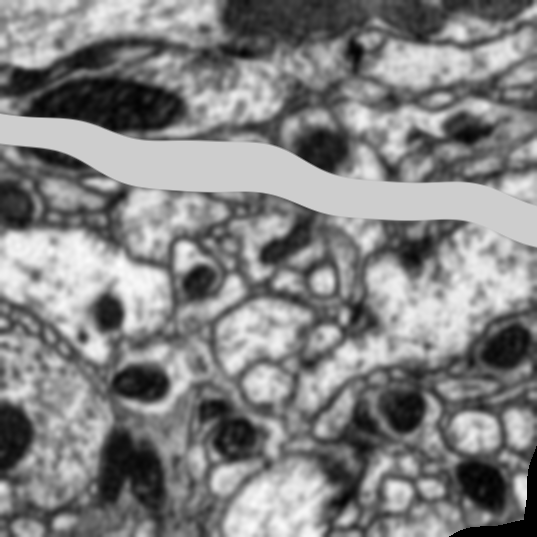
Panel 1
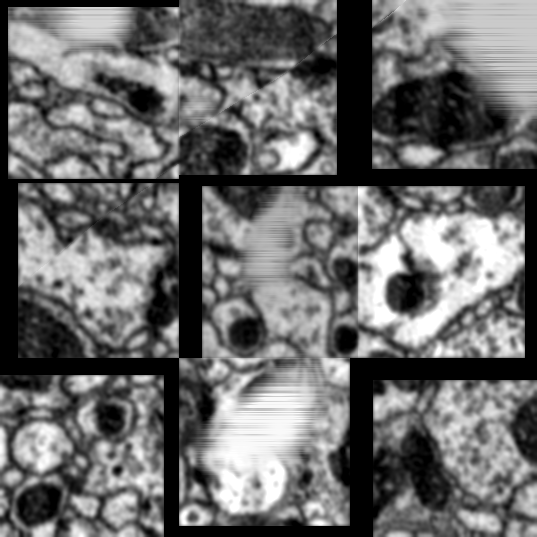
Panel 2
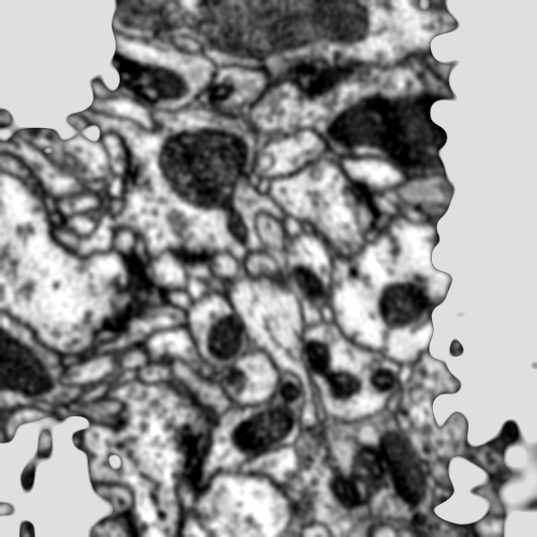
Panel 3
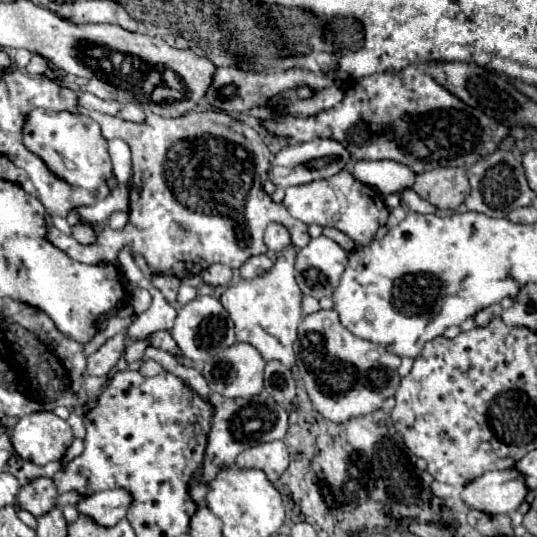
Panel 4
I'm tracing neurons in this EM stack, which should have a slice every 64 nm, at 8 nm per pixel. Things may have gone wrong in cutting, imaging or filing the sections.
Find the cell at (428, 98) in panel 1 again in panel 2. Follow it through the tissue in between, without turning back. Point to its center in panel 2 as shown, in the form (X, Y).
(103, 107)

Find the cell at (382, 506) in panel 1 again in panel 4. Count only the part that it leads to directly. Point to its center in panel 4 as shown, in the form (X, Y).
(108, 507)

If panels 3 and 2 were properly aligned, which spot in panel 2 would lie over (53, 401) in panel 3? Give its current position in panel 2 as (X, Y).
(61, 410)

